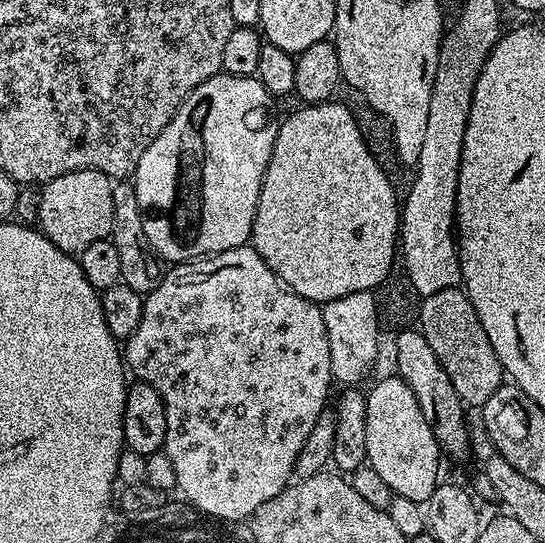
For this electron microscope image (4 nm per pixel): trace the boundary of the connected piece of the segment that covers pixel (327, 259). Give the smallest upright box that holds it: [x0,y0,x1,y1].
[250,102,402,305]

